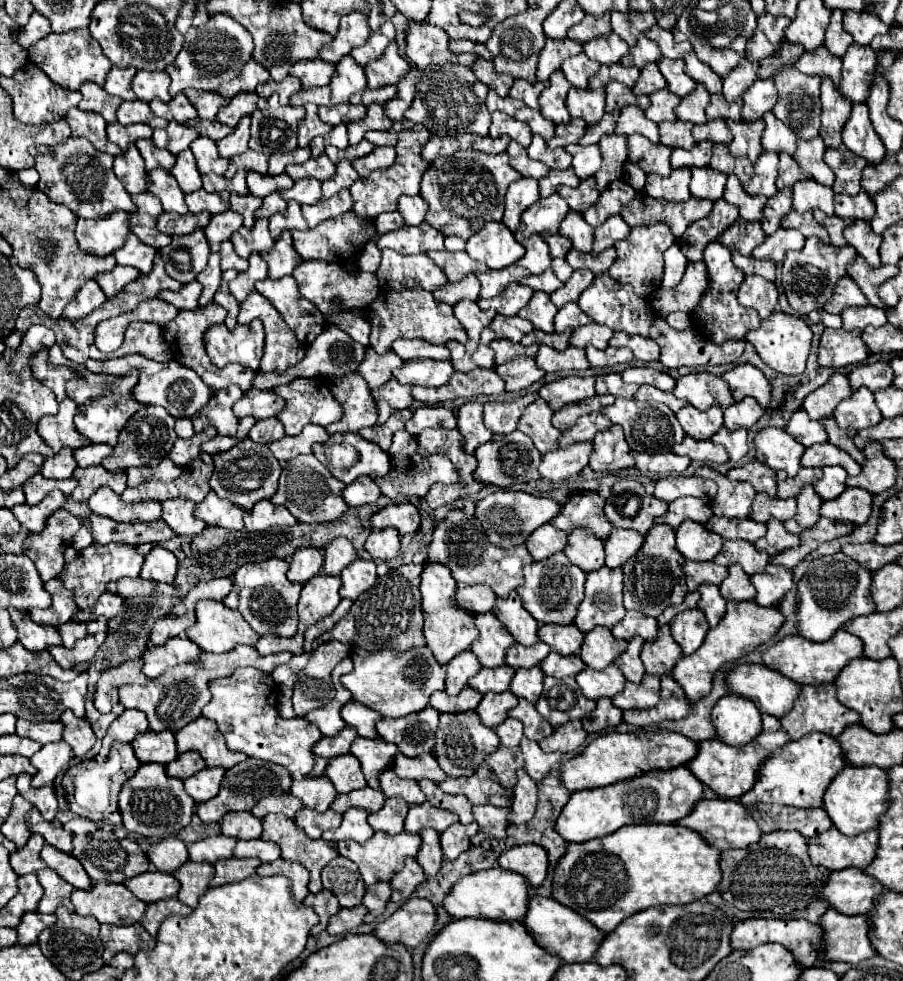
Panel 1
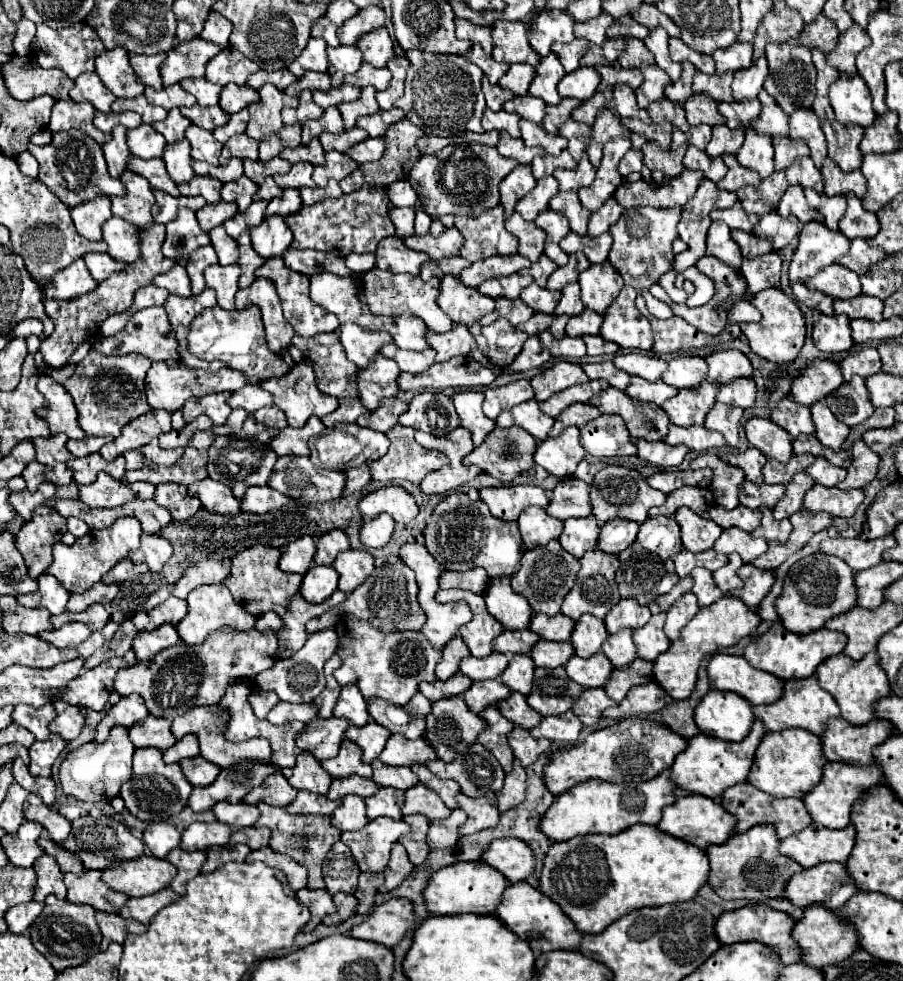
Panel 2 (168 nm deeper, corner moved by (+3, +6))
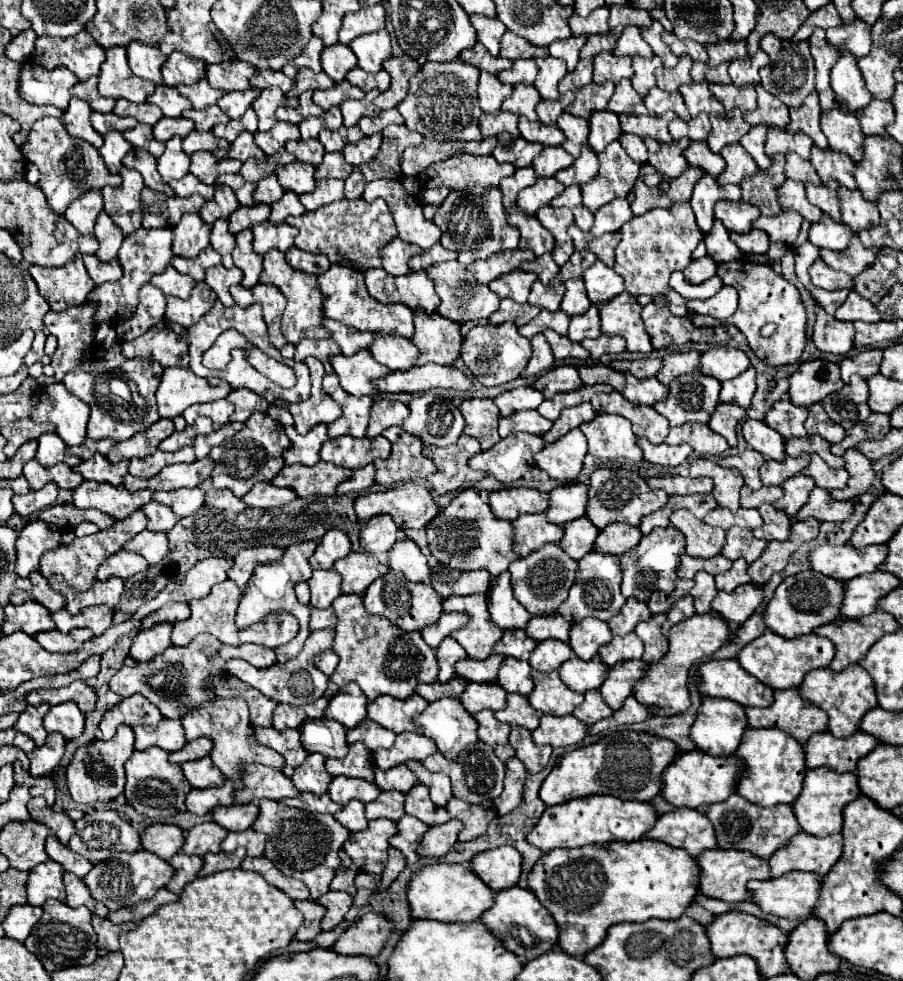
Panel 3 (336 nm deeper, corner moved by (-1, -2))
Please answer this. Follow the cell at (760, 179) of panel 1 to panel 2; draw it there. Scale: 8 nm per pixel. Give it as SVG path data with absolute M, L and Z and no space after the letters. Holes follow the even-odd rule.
M752 128L750 132L746 132L746 140L736 158L740 166L758 172L760 178L766 180L774 172L772 156L774 156L774 148L770 136L758 136Z

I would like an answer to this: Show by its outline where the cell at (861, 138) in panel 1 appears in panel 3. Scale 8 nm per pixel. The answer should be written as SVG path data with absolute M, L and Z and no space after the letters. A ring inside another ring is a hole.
M842 52L834 64L832 88L836 92L836 100L844 102L844 108L852 112L864 108L872 100L872 94L868 92L864 78L856 66L856 58L850 52Z

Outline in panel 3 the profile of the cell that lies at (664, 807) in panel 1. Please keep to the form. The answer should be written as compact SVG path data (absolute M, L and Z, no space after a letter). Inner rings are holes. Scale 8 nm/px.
M586 796L564 802L560 806L548 806L538 824L526 834L526 840L542 852L554 848L580 848L586 844L606 844L614 840L634 842L654 826L656 818L658 814L648 802L628 802L614 796Z

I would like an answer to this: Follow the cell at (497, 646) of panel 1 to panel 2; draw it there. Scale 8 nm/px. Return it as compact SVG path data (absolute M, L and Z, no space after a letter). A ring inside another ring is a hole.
M438 590L436 600L440 604L444 602L466 602L474 614L470 624L462 626L460 636L464 638L468 650L476 658L484 658L492 654L492 642L496 636L504 632L502 624L486 610L484 598L480 594L472 592L462 592L462 590Z

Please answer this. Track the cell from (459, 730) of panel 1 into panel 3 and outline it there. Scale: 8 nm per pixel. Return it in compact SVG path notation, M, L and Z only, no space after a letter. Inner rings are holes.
M458 698L430 702L416 722L422 726L424 736L432 738L438 750L450 760L456 760L468 744L478 740L476 720L470 712L466 712L466 708L462 708Z

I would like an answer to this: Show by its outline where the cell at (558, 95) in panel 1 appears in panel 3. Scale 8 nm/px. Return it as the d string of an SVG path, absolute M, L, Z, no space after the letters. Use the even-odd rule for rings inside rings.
M548 56L548 58L538 58L536 64L540 68L540 72L534 80L536 90L540 92L540 96L544 100L556 100L560 96L558 94L558 80L568 72L566 62Z

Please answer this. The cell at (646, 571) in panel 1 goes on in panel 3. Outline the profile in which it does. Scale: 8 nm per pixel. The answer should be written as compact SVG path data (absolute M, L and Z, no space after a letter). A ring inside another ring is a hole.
M666 526L666 528L654 528L648 536L642 536L642 540L626 554L620 556L620 564L622 564L622 594L626 598L636 596L638 600L648 600L646 594L650 594L652 590L660 590L660 592L672 592L674 584L678 580L676 576L676 568L678 568L678 560L680 554L684 554L684 536L682 532L678 532L674 526ZM632 572L642 572L644 578L650 574L650 584L648 588L634 588L632 590Z

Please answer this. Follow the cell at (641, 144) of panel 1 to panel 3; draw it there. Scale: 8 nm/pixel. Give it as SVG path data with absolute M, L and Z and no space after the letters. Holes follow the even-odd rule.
M622 114L620 128L622 128L622 132L632 132L640 138L654 136L660 142L672 142L666 116L628 116L628 114Z

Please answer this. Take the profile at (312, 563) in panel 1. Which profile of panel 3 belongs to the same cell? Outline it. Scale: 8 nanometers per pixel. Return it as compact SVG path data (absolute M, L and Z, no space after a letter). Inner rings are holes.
M312 540L296 542L296 544L292 544L290 548L284 550L284 556L282 556L280 560L268 562L268 564L260 564L260 566L254 570L252 578L248 580L248 586L246 586L246 590L244 590L242 602L240 602L240 606L238 606L238 616L236 616L238 628L246 628L246 626L250 626L250 624L260 622L266 612L282 610L290 612L298 618L298 622L300 622L300 632L298 632L298 636L296 636L292 642L288 642L288 644L284 646L288 658L294 658L294 656L302 650L304 640L306 640L308 634L310 634L310 630L308 630L310 606L298 604L296 594L294 594L294 586L300 584L300 582L304 582L304 580L310 580L312 568L310 568L310 564L308 564L308 558L310 558L310 554L314 554L314 548L316 548L316 542L312 542Z

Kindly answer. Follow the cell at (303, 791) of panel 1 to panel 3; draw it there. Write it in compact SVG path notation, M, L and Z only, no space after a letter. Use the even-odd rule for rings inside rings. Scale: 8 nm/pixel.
M308 754L302 766L298 766L292 774L292 784L300 792L312 792L312 794L326 794L328 784L332 782L332 776L324 768L324 756Z

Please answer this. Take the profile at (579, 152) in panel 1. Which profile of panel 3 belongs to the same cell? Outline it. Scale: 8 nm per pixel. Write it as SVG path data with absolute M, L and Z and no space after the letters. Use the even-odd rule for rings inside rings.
M562 114L558 118L558 126L560 130L564 132L566 140L562 144L562 148L572 154L574 158L578 158L578 152L580 152L580 146L586 144L586 134L588 134L588 122L578 118L578 116L570 116L570 114Z

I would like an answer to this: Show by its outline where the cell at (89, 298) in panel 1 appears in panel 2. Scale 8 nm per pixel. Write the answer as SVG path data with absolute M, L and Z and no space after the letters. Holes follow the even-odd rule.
M76 260L74 264L70 264L70 268L66 268L66 272L58 272L58 276L50 280L50 284L46 286L46 298L72 300L92 292L96 286L98 284L92 280L84 260Z

